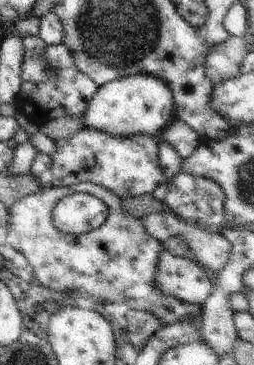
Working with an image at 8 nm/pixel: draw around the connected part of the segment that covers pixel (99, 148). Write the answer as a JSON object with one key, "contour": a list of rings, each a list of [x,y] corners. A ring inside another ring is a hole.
{"contour":[[[84,127],[69,139],[56,139],[56,155],[52,156],[49,182],[52,188],[68,187],[73,184],[91,182],[102,185],[121,199],[128,196],[148,195],[159,183],[168,182],[161,169],[159,157],[159,137],[147,134],[138,136],[110,136],[93,128]]]}

